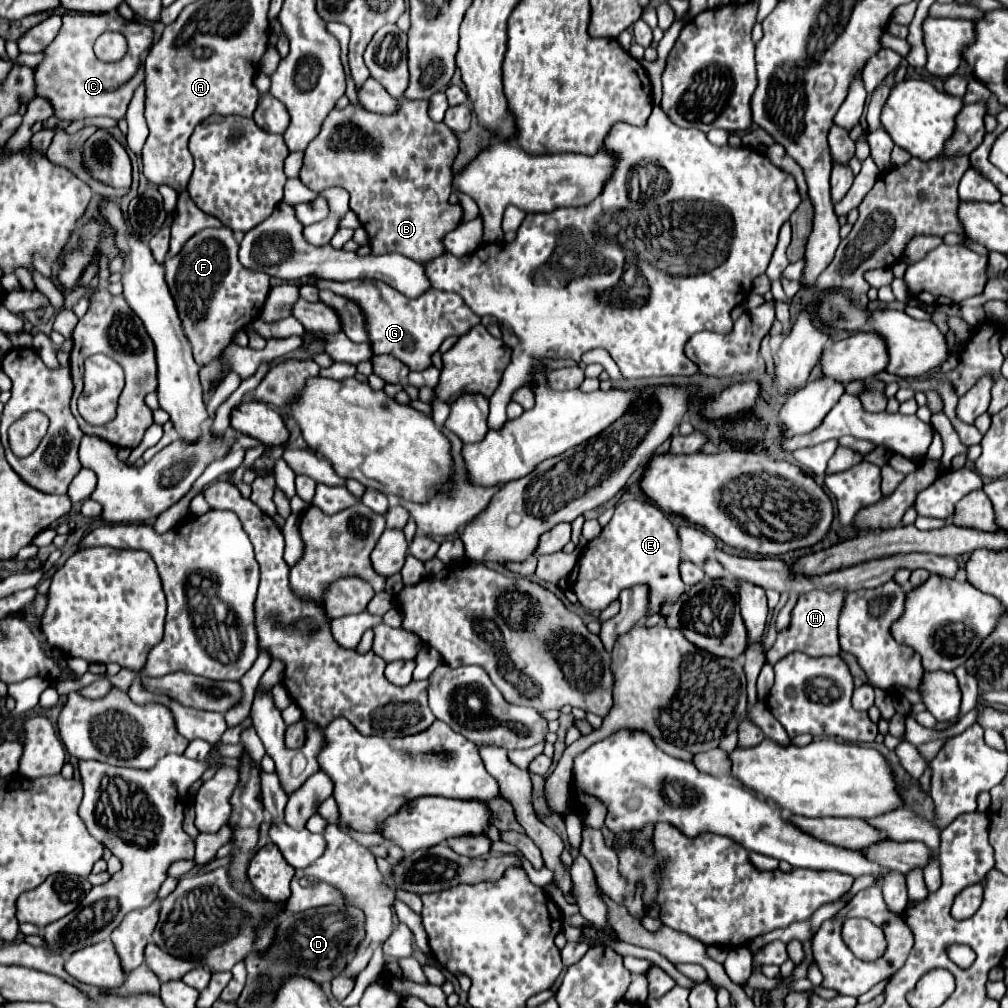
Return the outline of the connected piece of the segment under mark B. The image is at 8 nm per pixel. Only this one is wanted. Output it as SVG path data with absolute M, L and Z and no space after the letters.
M401 98L399 112L385 116L369 112L361 106L347 106L343 110L333 110L317 138L305 150L305 162L299 172L301 182L313 192L325 190L329 186L341 186L351 196L351 210L357 214L361 226L369 234L371 254L397 252L415 262L431 262L445 254L443 238L455 230L463 220L463 206L451 204L451 182L453 182L453 162L459 152L459 140L443 122L437 124L427 114L427 102Z

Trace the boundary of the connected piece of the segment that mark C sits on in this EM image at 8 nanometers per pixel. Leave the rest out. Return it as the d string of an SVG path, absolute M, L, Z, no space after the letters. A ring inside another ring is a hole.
M117 12L91 14L91 16L63 16L63 26L57 38L43 50L45 60L35 68L37 96L51 100L55 116L63 120L81 120L87 116L123 118L135 88L143 80L143 62L153 42L151 26L135 20L127 22ZM91 18L91 20L89 20ZM103 32L121 32L127 40L127 54L117 62L103 62L93 54L89 38L95 40Z

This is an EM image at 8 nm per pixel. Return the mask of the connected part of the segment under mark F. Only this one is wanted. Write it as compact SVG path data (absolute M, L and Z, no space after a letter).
M205 228L189 238L175 258L165 260L165 280L199 366L221 356L233 336L259 318L271 290L271 276L245 270L237 260L237 250L231 228Z

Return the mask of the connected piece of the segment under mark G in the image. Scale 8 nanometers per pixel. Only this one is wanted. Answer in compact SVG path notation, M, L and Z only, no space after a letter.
M321 280L317 286L353 298L367 316L367 332L373 354L391 354L401 362L405 362L411 372L423 372L429 366L433 366L431 356L439 350L445 338L465 334L469 332L469 328L481 322L481 318L473 314L469 306L465 306L465 300L459 294L437 288L431 288L421 298L411 300L379 280L349 280L349 282Z

